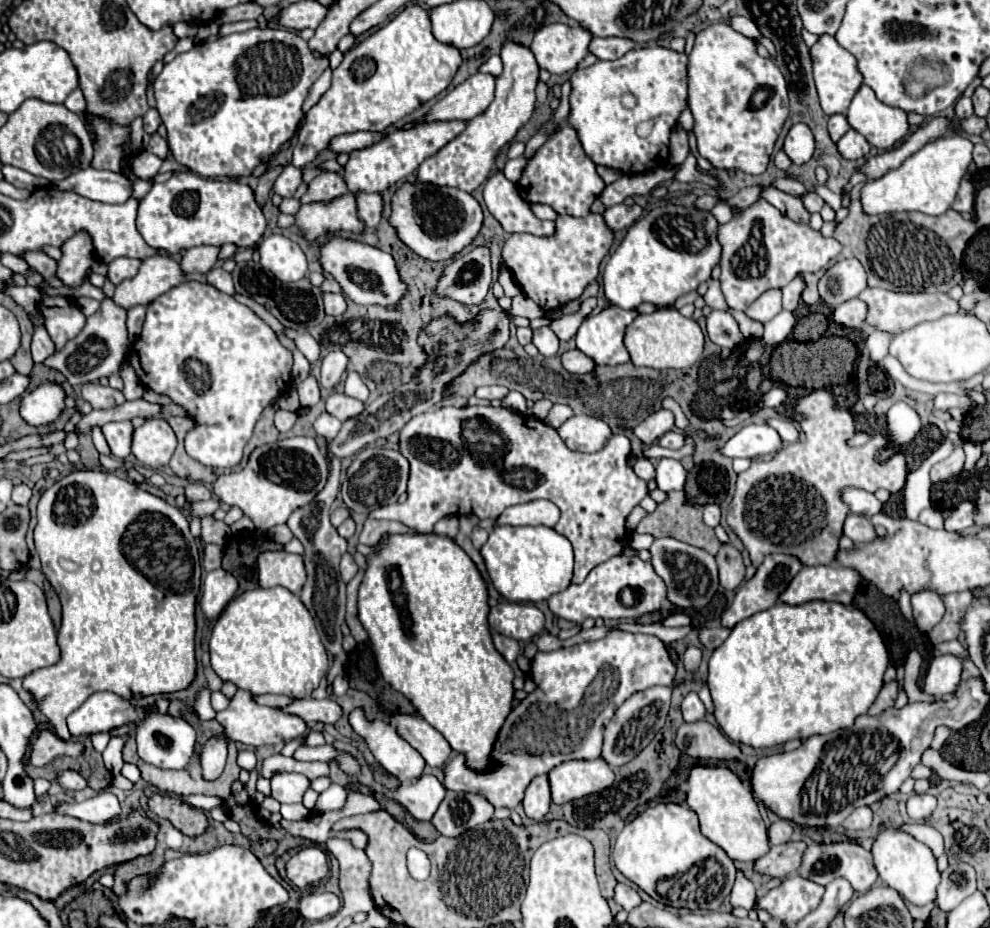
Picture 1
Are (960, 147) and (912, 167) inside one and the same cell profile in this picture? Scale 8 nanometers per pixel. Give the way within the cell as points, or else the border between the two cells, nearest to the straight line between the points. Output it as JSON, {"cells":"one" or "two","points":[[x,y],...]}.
{"cells":"one","points":[[941,150]]}

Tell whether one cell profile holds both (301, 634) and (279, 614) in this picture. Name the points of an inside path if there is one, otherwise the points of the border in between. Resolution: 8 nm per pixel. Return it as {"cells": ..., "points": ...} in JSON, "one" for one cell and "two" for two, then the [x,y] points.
{"cells":"one","points":[[289,626]]}

